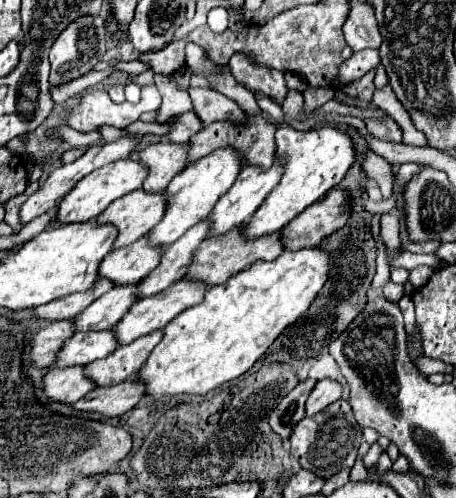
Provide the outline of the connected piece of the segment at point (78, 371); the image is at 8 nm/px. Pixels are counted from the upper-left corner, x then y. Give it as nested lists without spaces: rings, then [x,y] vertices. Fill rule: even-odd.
[[[71,365],[71,367],[55,367],[49,371],[43,379],[43,387],[49,399],[53,401],[65,401],[75,403],[83,395],[87,395],[95,383],[85,375],[83,365]]]

